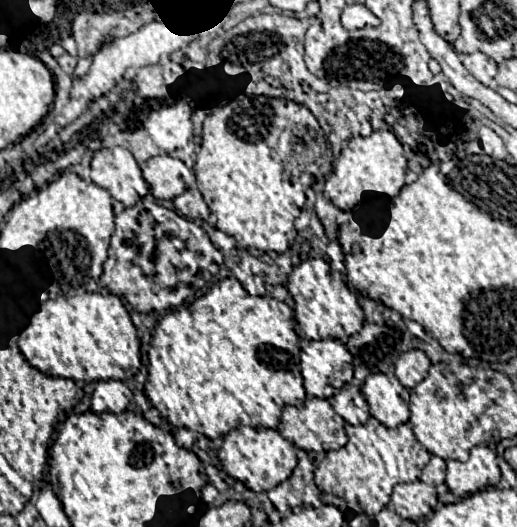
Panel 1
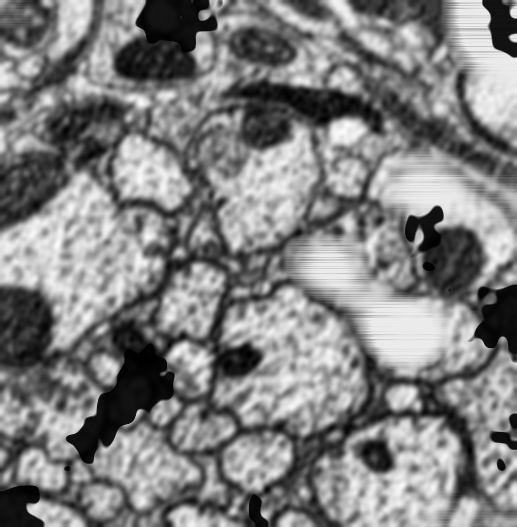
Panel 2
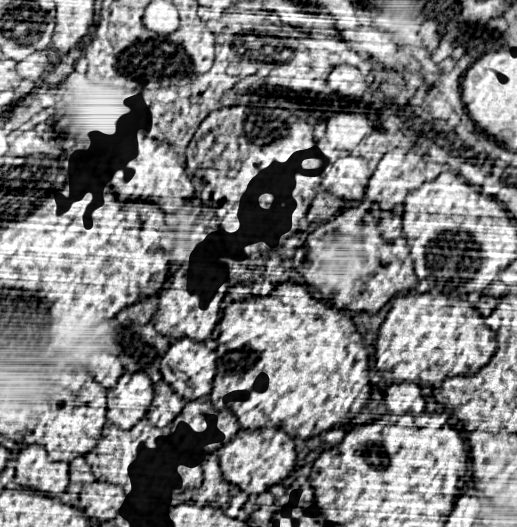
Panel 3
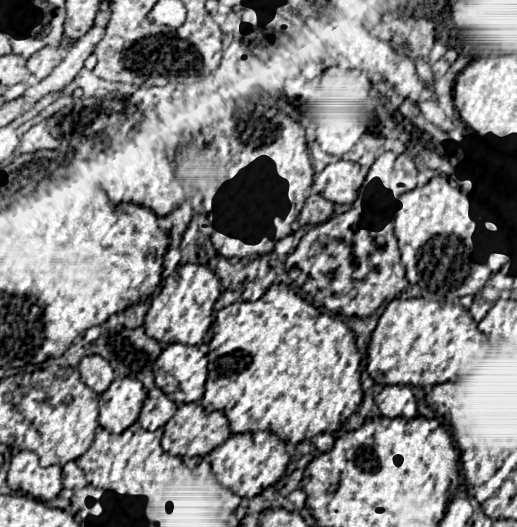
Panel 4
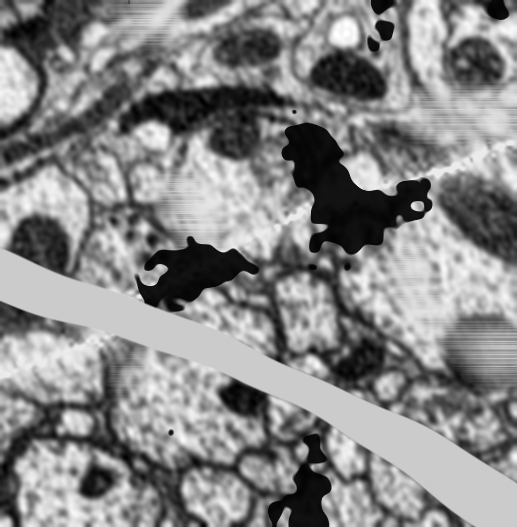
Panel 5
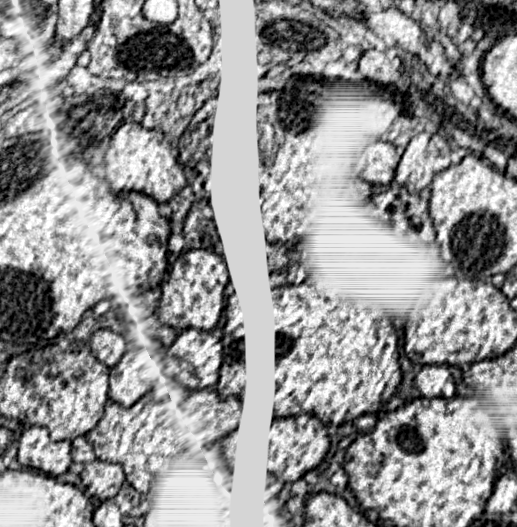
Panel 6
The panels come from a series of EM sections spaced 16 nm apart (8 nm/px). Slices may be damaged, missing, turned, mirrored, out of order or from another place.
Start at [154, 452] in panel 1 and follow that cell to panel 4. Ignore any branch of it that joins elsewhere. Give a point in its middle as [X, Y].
[384, 489]

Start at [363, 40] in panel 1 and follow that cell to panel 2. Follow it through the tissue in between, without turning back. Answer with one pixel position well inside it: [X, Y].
[123, 54]

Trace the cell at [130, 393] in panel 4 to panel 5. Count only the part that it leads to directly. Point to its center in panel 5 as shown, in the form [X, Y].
[348, 451]

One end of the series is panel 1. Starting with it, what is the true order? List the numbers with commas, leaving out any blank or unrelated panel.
1, 4, 6, 3, 2, 5

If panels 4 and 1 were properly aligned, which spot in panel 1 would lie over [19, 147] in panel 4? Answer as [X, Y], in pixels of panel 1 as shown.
[506, 152]

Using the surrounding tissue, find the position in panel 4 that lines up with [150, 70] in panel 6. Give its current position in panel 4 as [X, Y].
[159, 74]

